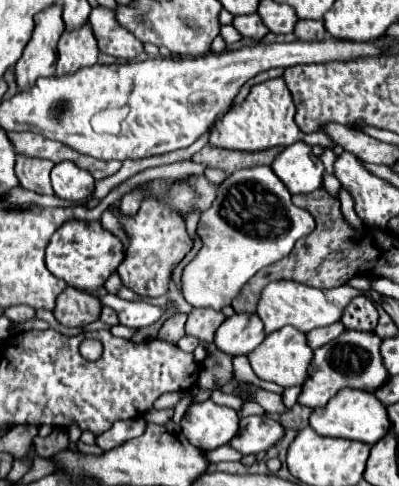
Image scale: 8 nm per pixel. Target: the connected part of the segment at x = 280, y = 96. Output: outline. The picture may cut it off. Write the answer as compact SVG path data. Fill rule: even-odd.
M282 77L268 79L264 83L258 83L250 89L250 95L246 101L238 107L232 107L226 115L222 115L214 125L210 133L210 145L222 147L222 149L234 149L234 151L264 151L270 147L288 147L292 143L304 141L308 145L322 145L322 147L334 147L330 137L326 133L302 133L298 125L294 125L294 113L296 107L292 103L290 91Z

